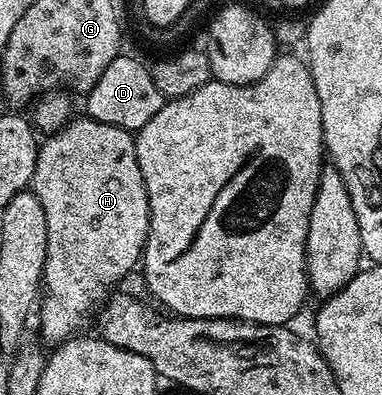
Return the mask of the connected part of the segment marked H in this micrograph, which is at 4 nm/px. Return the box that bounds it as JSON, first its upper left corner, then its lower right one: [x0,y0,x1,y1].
[30,117,149,345]

